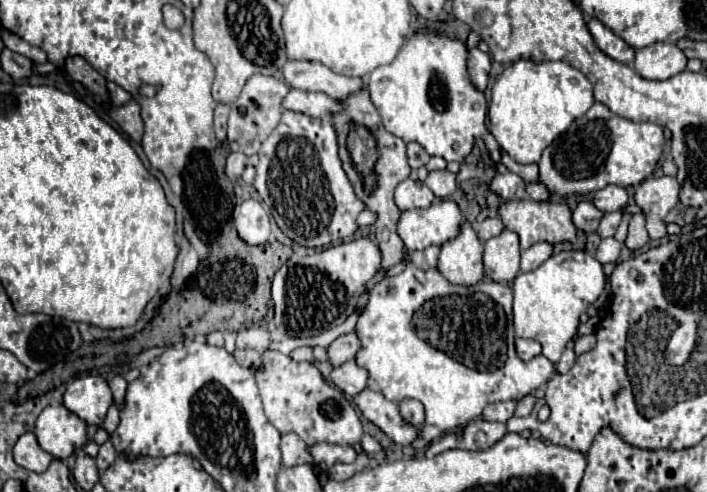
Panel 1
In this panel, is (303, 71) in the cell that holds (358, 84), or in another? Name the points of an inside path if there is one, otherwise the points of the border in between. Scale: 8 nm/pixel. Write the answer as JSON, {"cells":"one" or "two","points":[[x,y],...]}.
{"cells":"one","points":[[331,77]]}

